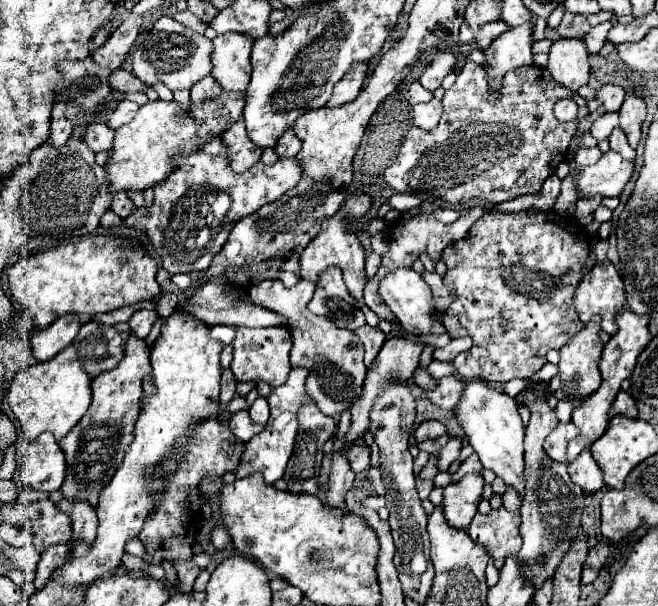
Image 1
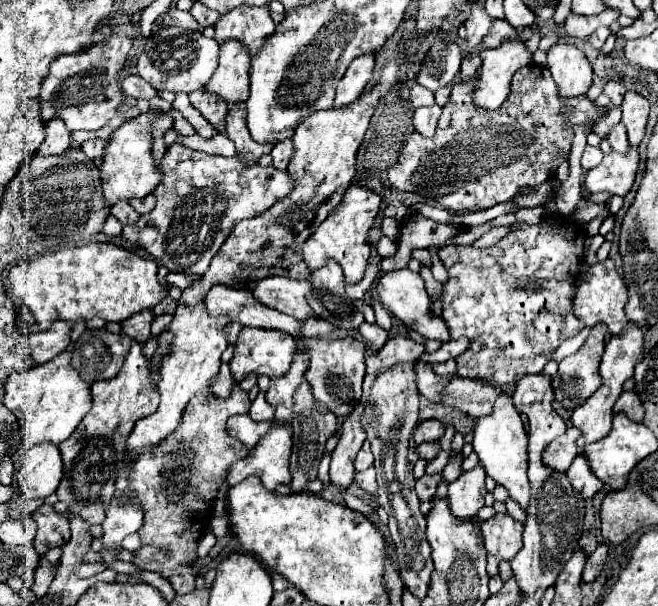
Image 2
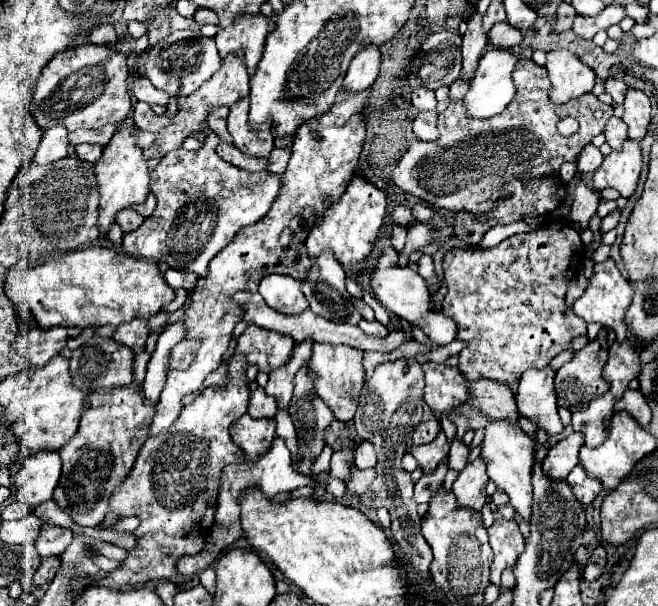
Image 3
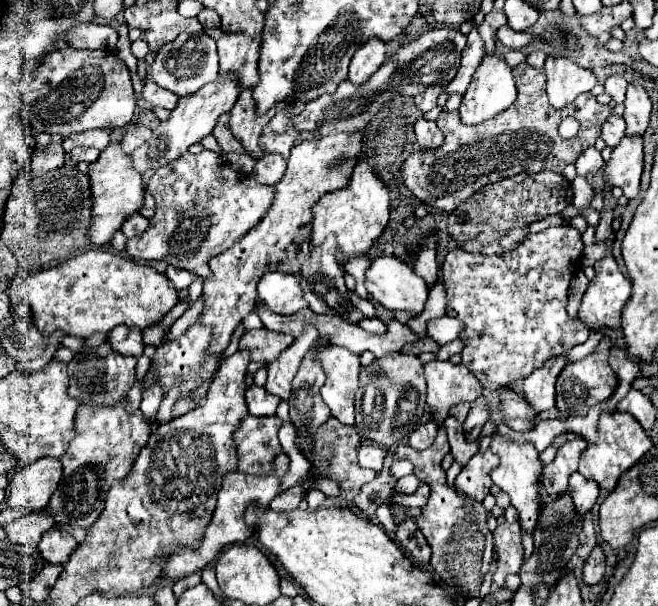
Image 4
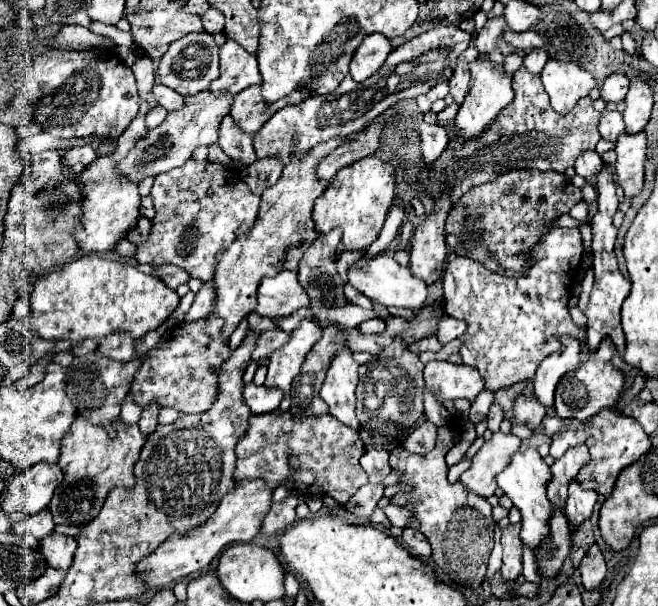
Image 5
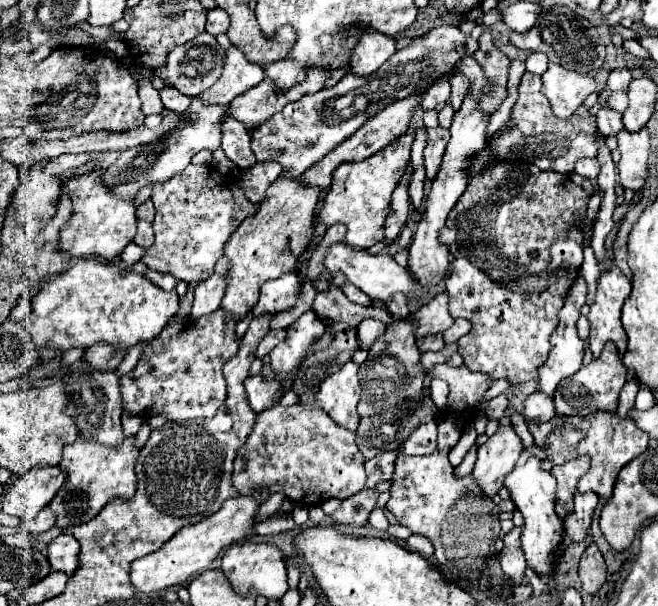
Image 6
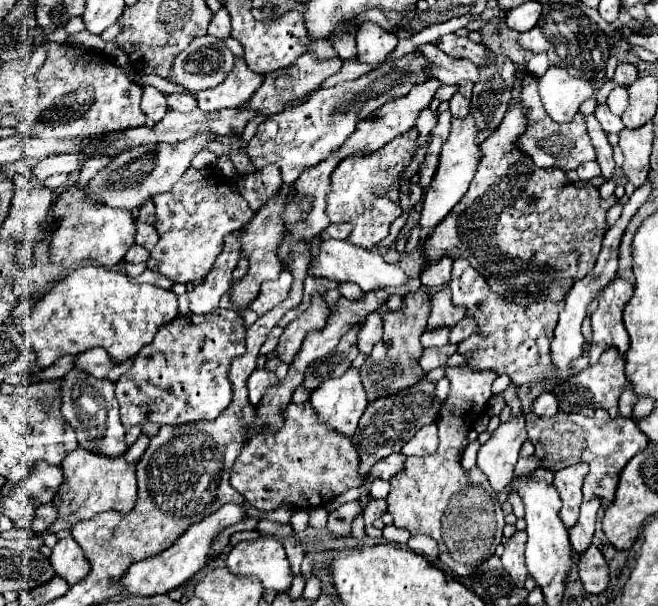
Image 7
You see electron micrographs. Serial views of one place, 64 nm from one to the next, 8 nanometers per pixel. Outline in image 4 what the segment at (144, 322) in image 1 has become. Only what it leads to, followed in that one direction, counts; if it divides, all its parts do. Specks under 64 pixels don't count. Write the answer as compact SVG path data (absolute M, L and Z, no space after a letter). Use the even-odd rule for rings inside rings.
M116 326L108 334L108 342L112 344L114 350L120 354L130 354L130 356L140 356L144 352L144 342L142 342L142 330L140 328L128 328L128 326Z

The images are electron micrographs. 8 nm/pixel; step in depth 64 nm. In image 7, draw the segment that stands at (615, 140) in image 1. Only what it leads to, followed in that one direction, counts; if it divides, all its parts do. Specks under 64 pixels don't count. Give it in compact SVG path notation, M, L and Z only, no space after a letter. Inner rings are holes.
M602 104L602 106L598 106L596 108L596 118L598 118L598 122L602 124L602 130L606 132L606 134L618 134L622 128L624 128L624 124L622 124L622 120L620 120L620 116L616 116L616 114L612 114L610 112L610 108L606 106L606 104Z

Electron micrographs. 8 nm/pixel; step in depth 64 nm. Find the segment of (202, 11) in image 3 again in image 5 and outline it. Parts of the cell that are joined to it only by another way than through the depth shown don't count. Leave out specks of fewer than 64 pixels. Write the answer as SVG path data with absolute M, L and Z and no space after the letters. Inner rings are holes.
M210 8L208 12L202 14L202 24L204 24L204 30L208 30L210 34L222 32L224 30L224 16L222 16L220 10Z

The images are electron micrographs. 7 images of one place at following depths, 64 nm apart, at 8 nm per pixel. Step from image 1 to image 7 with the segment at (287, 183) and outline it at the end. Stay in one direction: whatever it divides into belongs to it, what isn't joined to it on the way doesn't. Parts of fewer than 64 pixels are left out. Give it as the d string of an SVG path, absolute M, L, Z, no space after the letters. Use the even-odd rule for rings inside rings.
M192 166L172 186L170 192L156 194L152 202L156 206L154 228L160 240L152 248L146 264L150 270L184 284L204 280L212 270L220 248L224 248L224 236L228 232L240 230L254 214L240 192L230 192L230 186L226 184L212 184L210 170L198 170Z

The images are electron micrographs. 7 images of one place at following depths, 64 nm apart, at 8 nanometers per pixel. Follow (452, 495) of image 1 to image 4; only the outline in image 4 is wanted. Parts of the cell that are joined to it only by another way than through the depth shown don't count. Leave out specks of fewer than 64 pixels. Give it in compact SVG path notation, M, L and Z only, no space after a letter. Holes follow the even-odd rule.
M490 450L474 454L454 482L456 492L468 496L470 500L482 502L492 486L490 470L496 466L498 466L498 458Z

